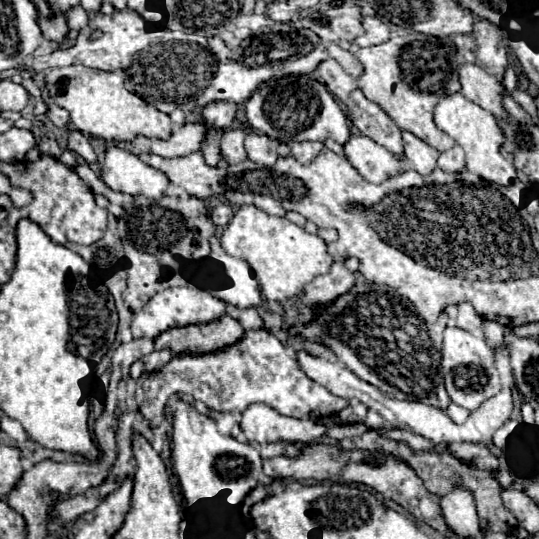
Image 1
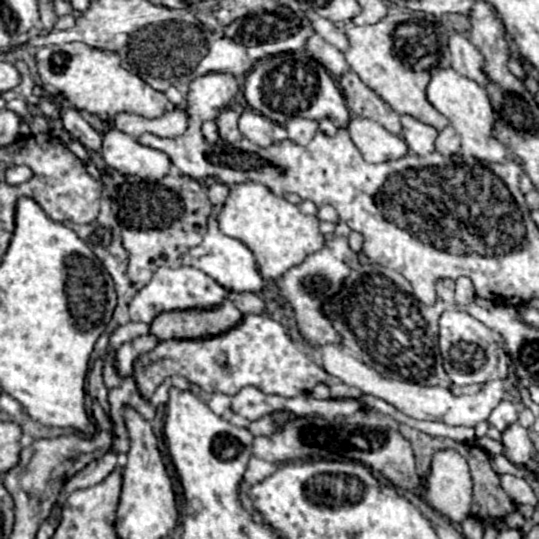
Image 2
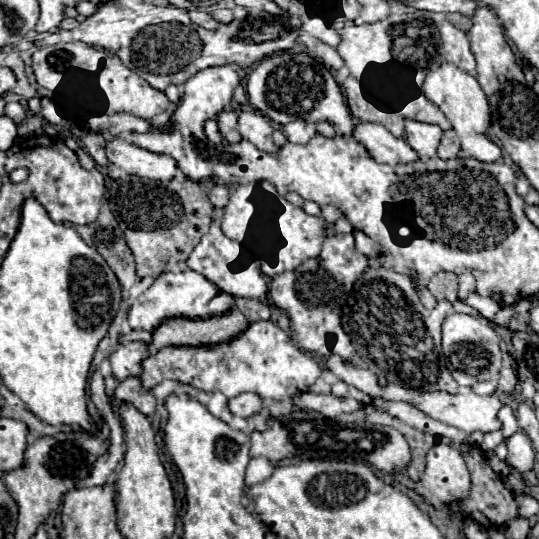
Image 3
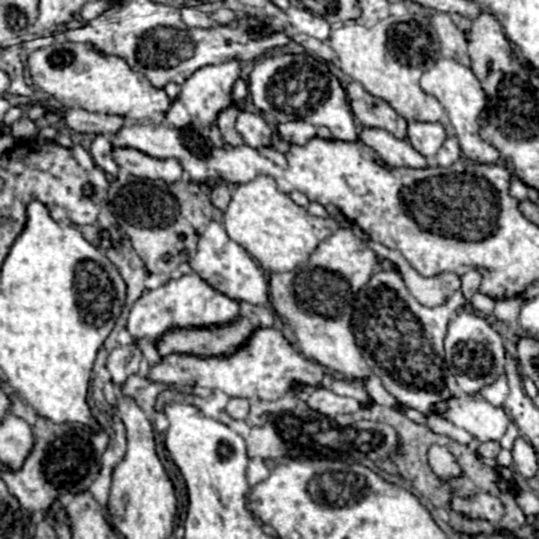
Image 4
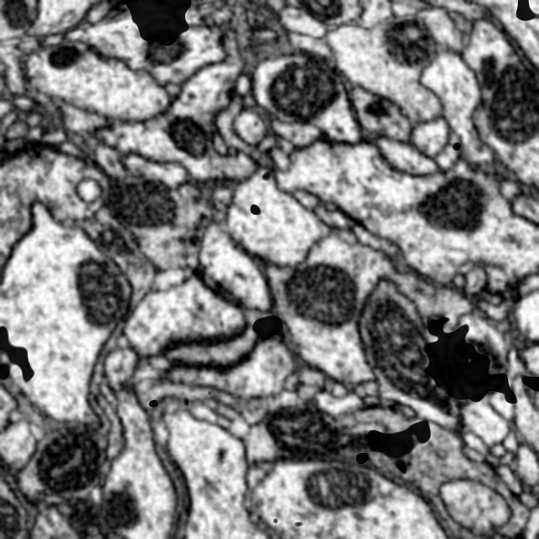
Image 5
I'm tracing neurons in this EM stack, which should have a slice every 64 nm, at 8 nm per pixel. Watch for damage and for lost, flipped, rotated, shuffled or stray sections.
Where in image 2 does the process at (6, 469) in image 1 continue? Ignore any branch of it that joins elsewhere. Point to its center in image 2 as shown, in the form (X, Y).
(0, 444)

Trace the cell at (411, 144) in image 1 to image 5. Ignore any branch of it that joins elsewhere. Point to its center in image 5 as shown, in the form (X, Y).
(431, 137)

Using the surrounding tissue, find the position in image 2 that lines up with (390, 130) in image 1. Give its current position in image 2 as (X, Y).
(385, 109)

